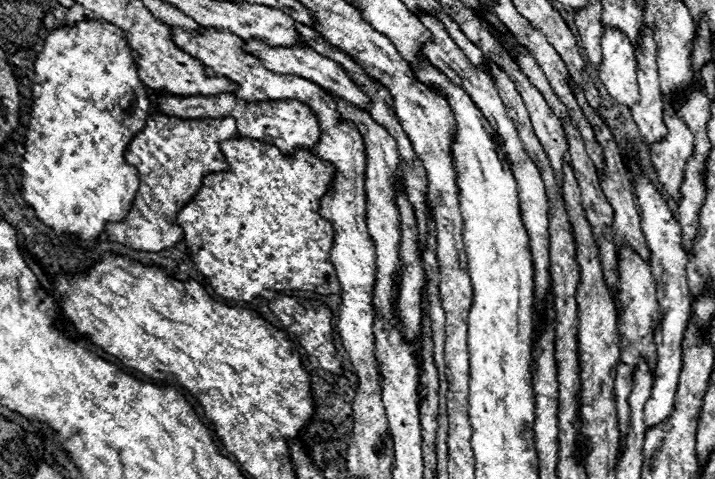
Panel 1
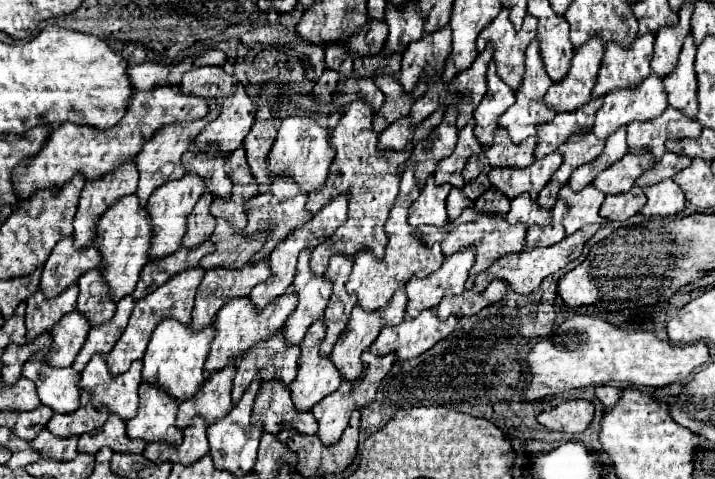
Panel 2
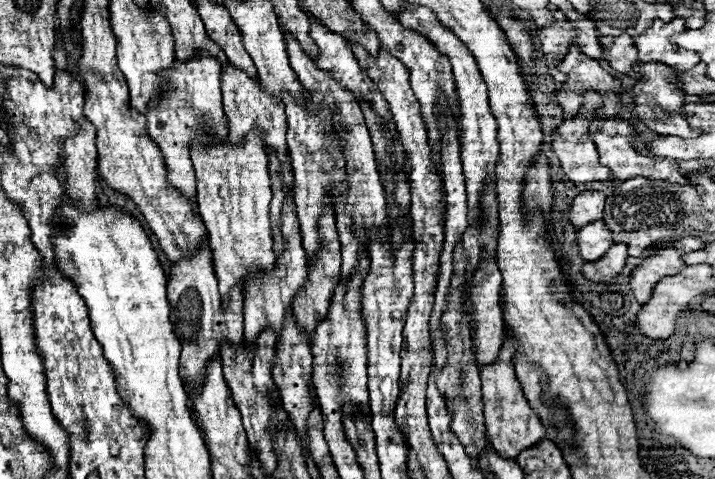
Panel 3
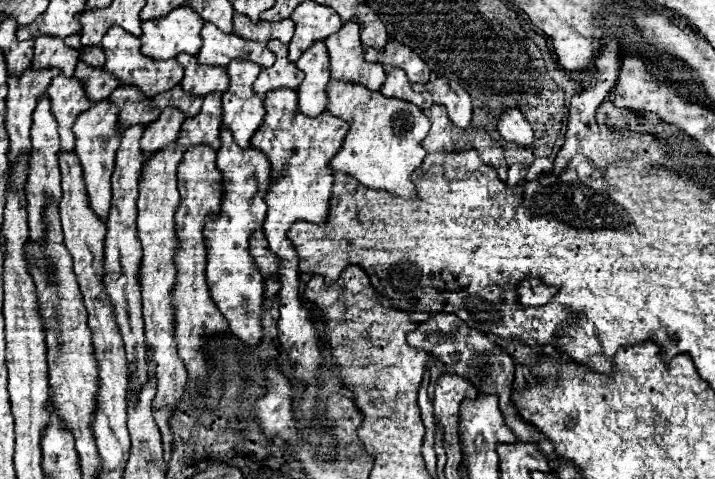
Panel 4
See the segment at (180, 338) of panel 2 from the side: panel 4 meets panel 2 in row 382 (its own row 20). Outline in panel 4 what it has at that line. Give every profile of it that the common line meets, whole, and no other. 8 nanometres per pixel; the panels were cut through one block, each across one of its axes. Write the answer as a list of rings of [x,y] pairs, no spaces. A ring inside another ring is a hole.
[[[180,6],[164,18],[142,22],[142,54],[152,60],[168,60],[186,52],[196,56],[202,38],[200,30],[204,20],[190,10],[190,6]]]

